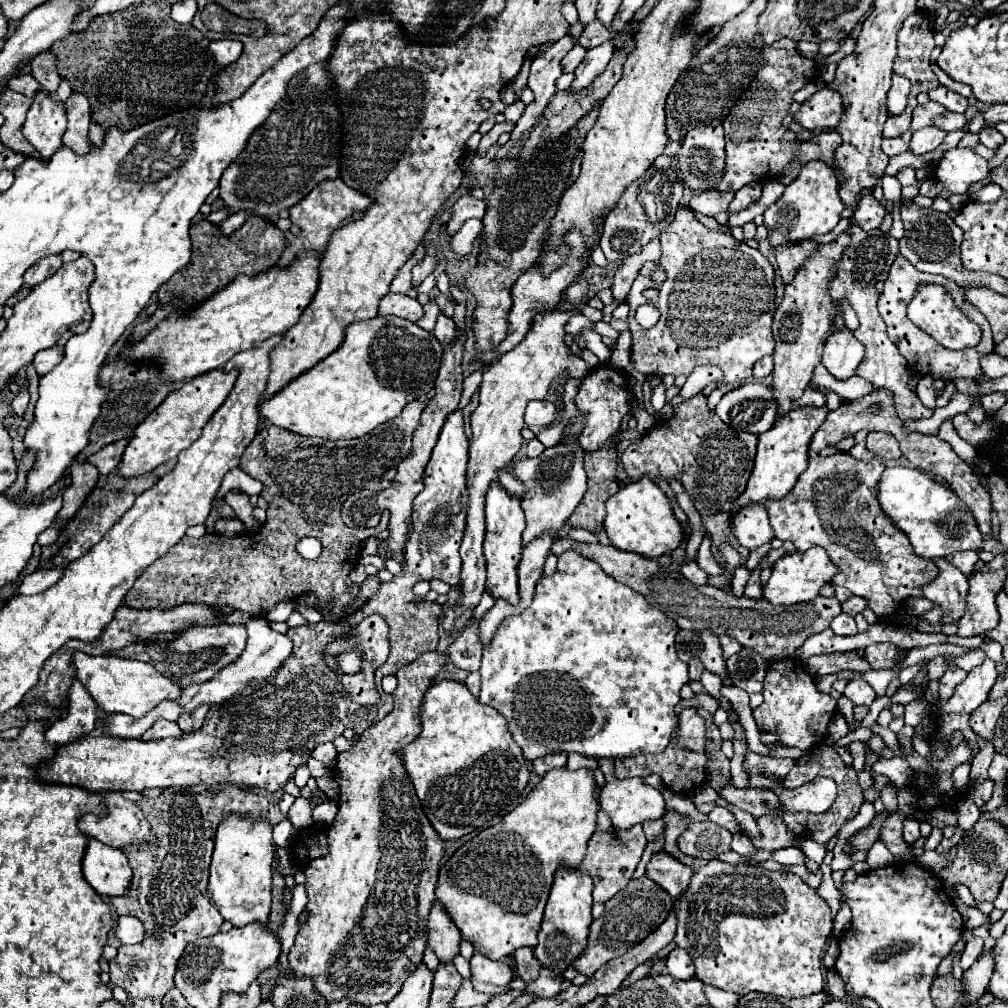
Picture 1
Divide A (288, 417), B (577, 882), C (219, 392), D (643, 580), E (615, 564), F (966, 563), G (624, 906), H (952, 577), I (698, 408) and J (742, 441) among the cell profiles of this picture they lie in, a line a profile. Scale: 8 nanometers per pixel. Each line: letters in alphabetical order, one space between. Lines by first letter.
A
B
C
D E
F
G
H
I J

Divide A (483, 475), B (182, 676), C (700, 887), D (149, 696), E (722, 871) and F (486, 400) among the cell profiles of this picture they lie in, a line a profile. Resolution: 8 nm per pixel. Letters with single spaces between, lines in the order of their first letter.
A F
B
C E
D

